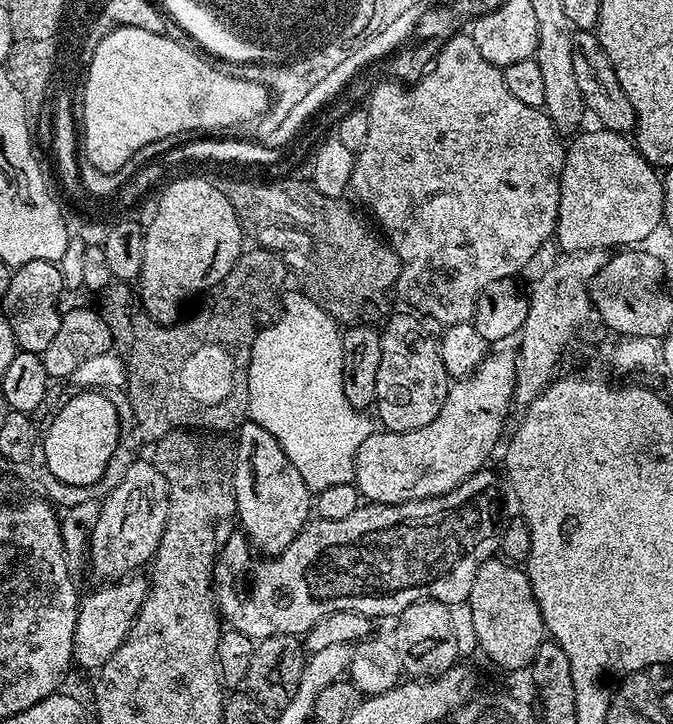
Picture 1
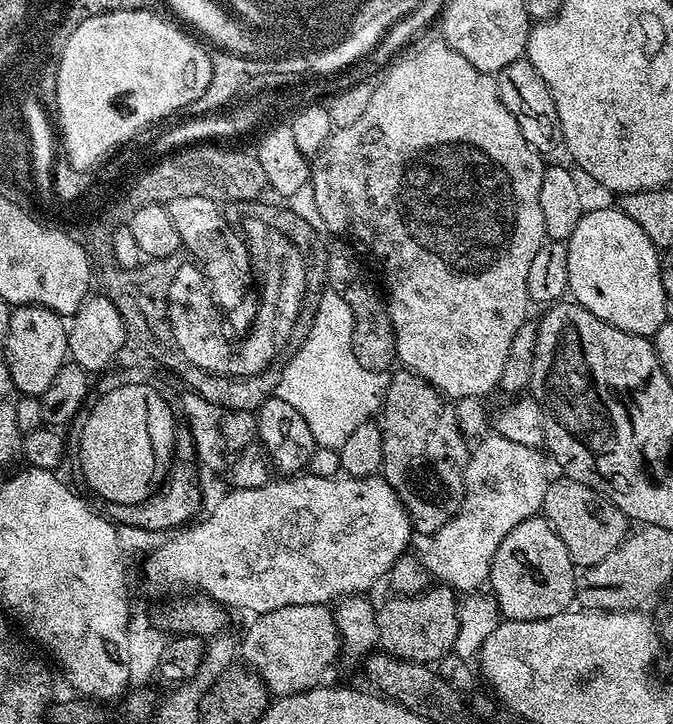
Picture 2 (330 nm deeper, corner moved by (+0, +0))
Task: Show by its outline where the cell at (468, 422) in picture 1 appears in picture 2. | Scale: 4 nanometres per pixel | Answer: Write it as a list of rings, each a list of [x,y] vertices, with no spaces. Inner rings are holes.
[[[296,474],[291,478],[272,478],[268,484],[255,486],[253,489],[233,487],[212,508],[212,513],[205,520],[197,519],[179,530],[173,531],[152,553],[144,564],[144,576],[152,588],[172,588],[175,584],[181,584],[184,588],[192,588],[197,593],[203,594],[210,600],[225,609],[241,608],[244,612],[259,614],[270,610],[282,610],[282,606],[306,606],[307,604],[327,604],[339,601],[347,596],[359,596],[367,593],[367,588],[372,588],[376,583],[383,581],[391,572],[394,562],[398,562],[400,556],[409,551],[408,543],[414,537],[412,519],[408,511],[404,509],[404,503],[398,498],[395,490],[388,485],[388,481],[379,475],[374,476],[350,476],[341,475],[339,478],[318,478],[307,474]]]

